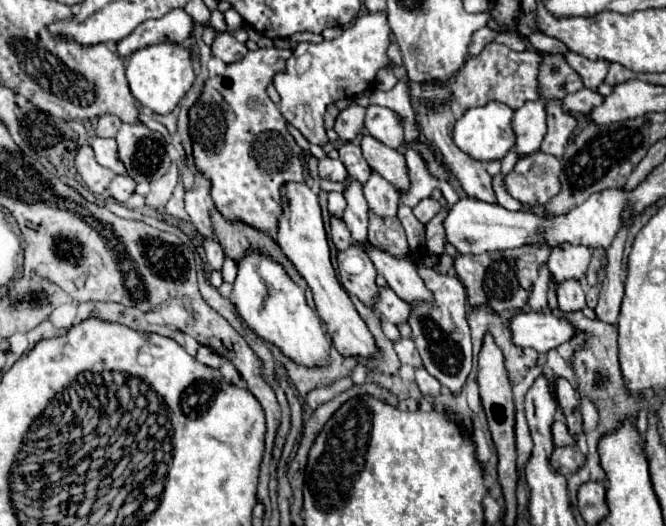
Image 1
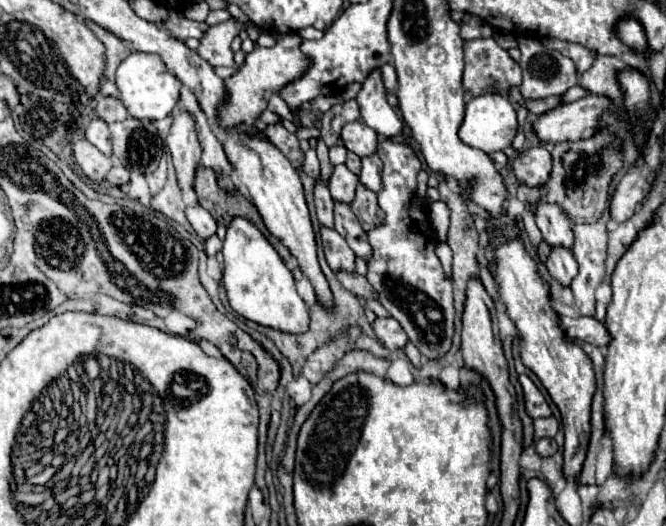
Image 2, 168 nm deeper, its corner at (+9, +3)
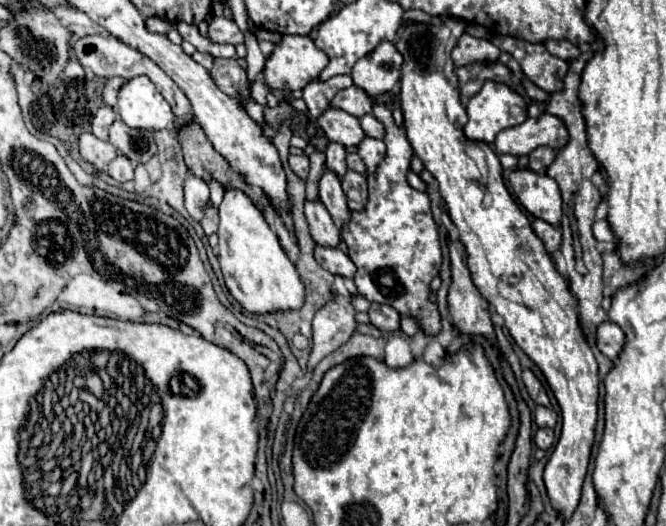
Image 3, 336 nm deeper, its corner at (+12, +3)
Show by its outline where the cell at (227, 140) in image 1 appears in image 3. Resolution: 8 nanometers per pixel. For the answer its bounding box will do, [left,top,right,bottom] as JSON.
[262,35,328,91]

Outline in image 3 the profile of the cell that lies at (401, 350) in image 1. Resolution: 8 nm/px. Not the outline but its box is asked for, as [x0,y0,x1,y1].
[368,303,400,333]

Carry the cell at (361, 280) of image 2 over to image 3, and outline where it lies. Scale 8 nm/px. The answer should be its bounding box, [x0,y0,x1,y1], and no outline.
[314,245,356,279]

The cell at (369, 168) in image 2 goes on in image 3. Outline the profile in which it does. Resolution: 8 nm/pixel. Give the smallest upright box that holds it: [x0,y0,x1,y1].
[358,137,384,175]

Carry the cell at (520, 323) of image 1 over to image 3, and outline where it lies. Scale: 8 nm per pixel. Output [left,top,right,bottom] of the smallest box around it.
[596,321,624,361]

